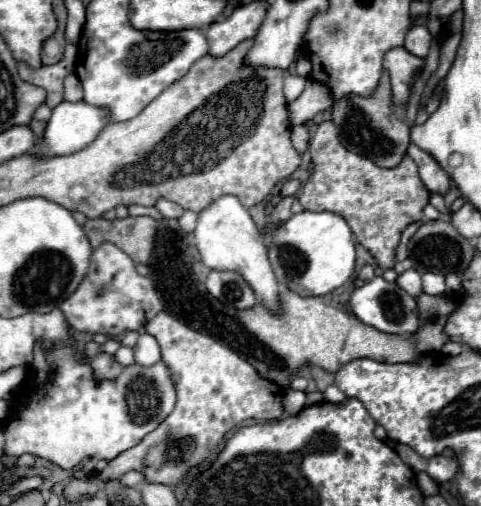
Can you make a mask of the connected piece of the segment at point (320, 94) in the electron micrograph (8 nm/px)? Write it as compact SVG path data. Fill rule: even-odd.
M307 78L307 86L303 94L295 102L289 104L289 118L293 124L303 124L303 122L313 120L317 112L323 112L329 106L333 106L333 98L327 86Z

